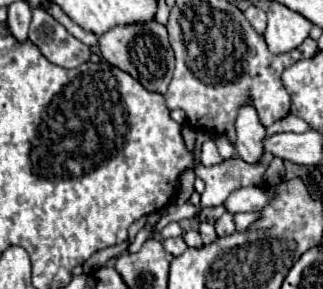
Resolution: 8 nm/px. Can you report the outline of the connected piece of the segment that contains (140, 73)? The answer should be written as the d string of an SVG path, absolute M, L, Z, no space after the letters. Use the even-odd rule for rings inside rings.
M149 22L149 24L133 24L133 26L115 26L103 36L99 36L99 50L103 58L129 72L135 80L139 80L147 90L165 94L167 86L171 82L171 74L175 70L175 56L167 38L167 28L161 26L159 22Z

